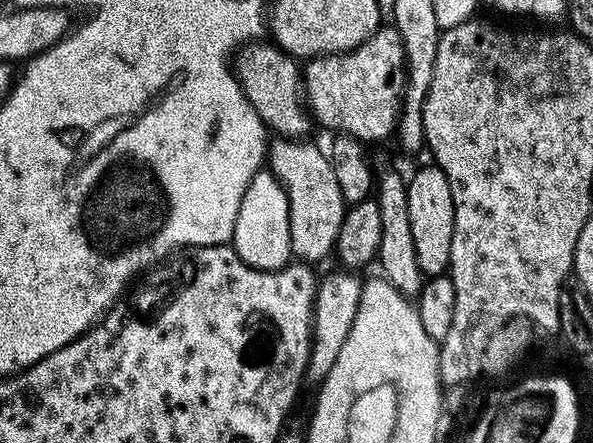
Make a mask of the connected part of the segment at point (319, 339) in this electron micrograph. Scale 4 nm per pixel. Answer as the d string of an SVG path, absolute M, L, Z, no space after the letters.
M335 269L329 275L321 274L316 285L316 296L312 306L312 348L308 358L307 382L319 385L334 369L338 353L342 353L342 344L350 337L350 325L358 317L358 301L362 301L364 279L348 269Z

